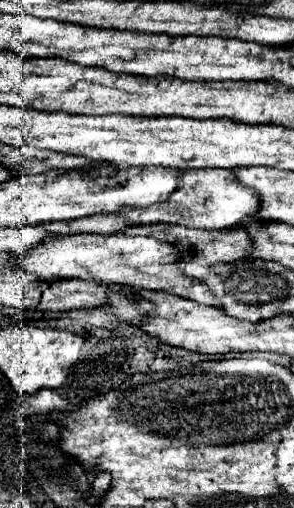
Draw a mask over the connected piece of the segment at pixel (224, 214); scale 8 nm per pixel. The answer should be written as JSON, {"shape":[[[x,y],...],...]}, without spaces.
{"shape":[[[183,170],[177,182],[179,188],[169,196],[169,200],[151,204],[147,208],[121,208],[117,216],[135,224],[179,224],[201,230],[223,230],[239,224],[247,216],[255,216],[259,210],[259,200],[255,200],[255,192],[245,192],[245,188],[239,188],[239,184],[235,184],[235,176],[231,176],[231,170]]]}

